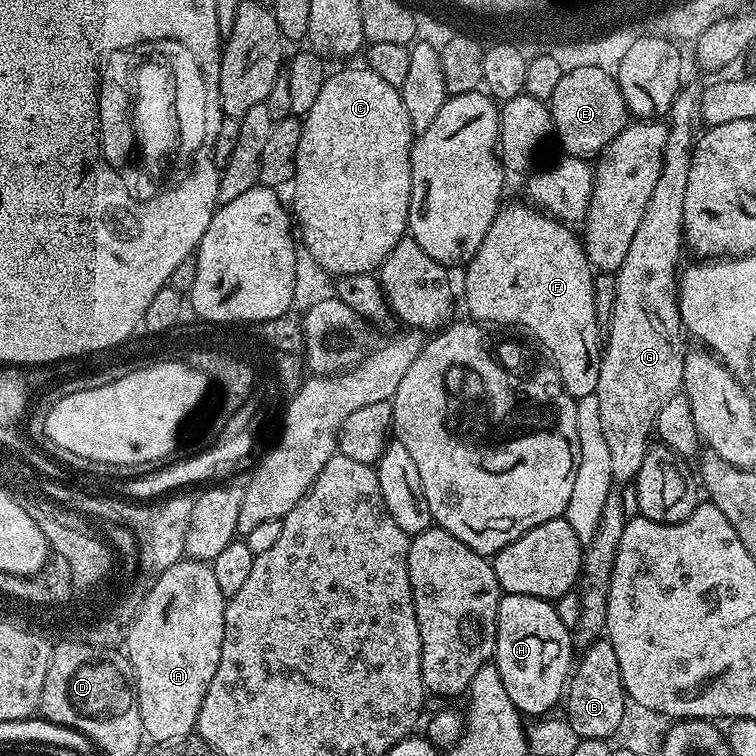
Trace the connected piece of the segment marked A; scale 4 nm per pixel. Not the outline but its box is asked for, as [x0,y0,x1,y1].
[126,558,226,742]

